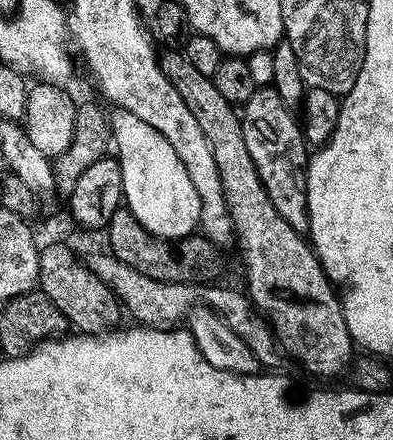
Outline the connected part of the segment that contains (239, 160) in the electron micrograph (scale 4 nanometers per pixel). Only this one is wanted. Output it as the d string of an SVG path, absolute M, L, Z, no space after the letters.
M162 50L159 58L167 81L175 85L175 93L183 97L199 129L203 129L203 137L207 137L211 145L233 222L235 247L241 250L241 263L245 266L243 287L248 302L269 320L288 358L290 355L311 374L325 379L339 374L349 362L349 366L354 362L355 344L343 317L338 292L325 276L308 238L275 213L275 205L271 205L271 197L267 197L267 189L263 189L259 169L255 169L255 161L251 161L251 153L247 153L238 108L220 95L212 78L199 73L180 50Z

